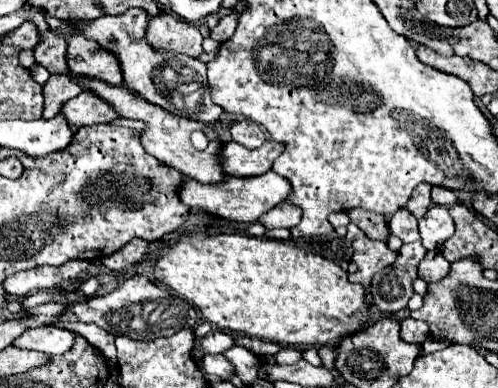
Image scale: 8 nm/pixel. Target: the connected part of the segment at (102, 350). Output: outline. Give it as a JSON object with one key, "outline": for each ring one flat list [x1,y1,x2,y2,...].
{"outline":[[56,322,54,327,61,329,68,329,75,333,80,333,90,347,94,347,110,365,116,363,116,345,114,345,114,335,106,333,104,329,100,329,98,325,94,323,66,323]]}

